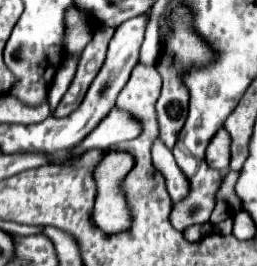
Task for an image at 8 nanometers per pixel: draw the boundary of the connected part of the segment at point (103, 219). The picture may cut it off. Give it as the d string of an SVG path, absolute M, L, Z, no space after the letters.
M109 150L94 172L97 197L92 218L106 234L116 234L130 226L130 212L126 210L120 182L132 166L134 158L128 152Z

